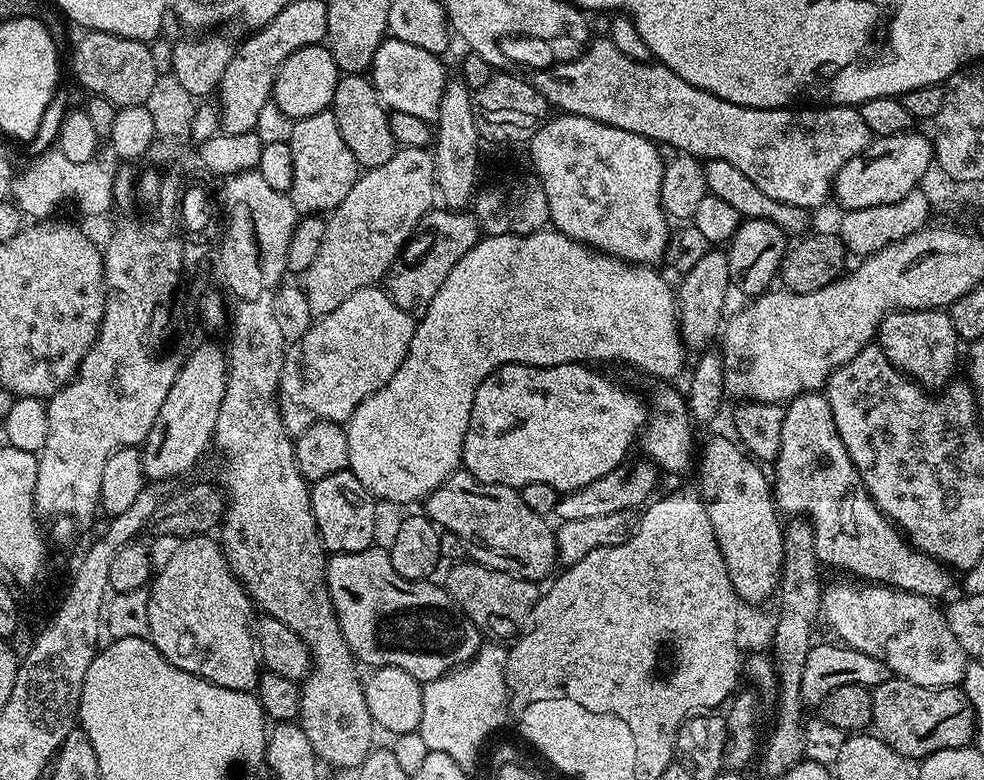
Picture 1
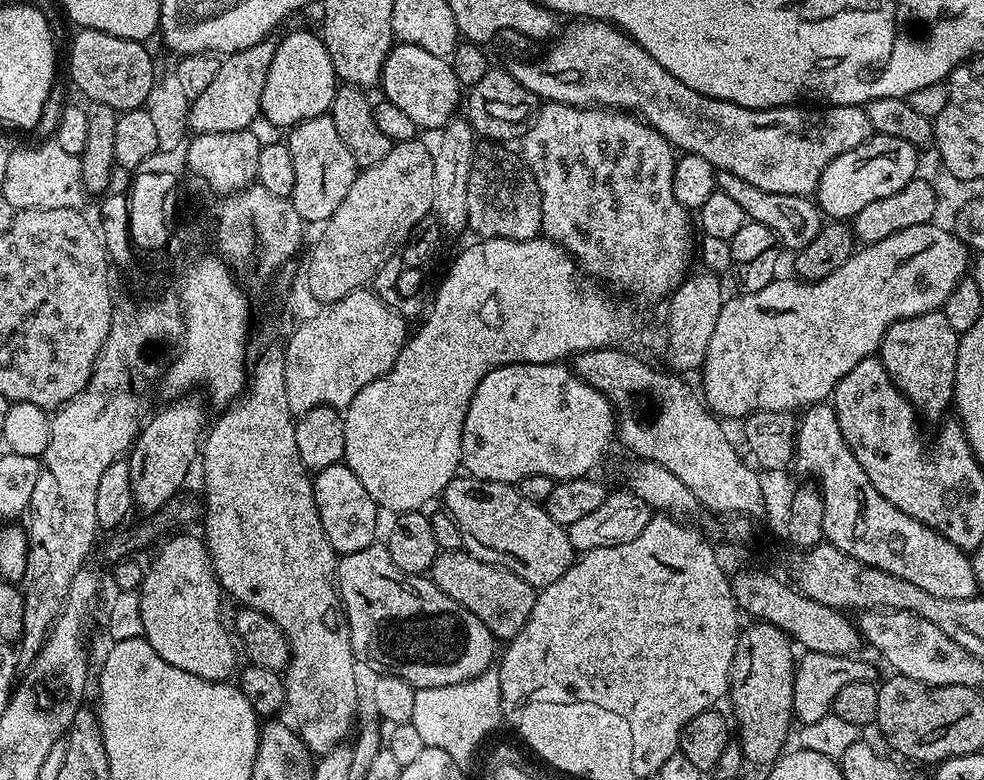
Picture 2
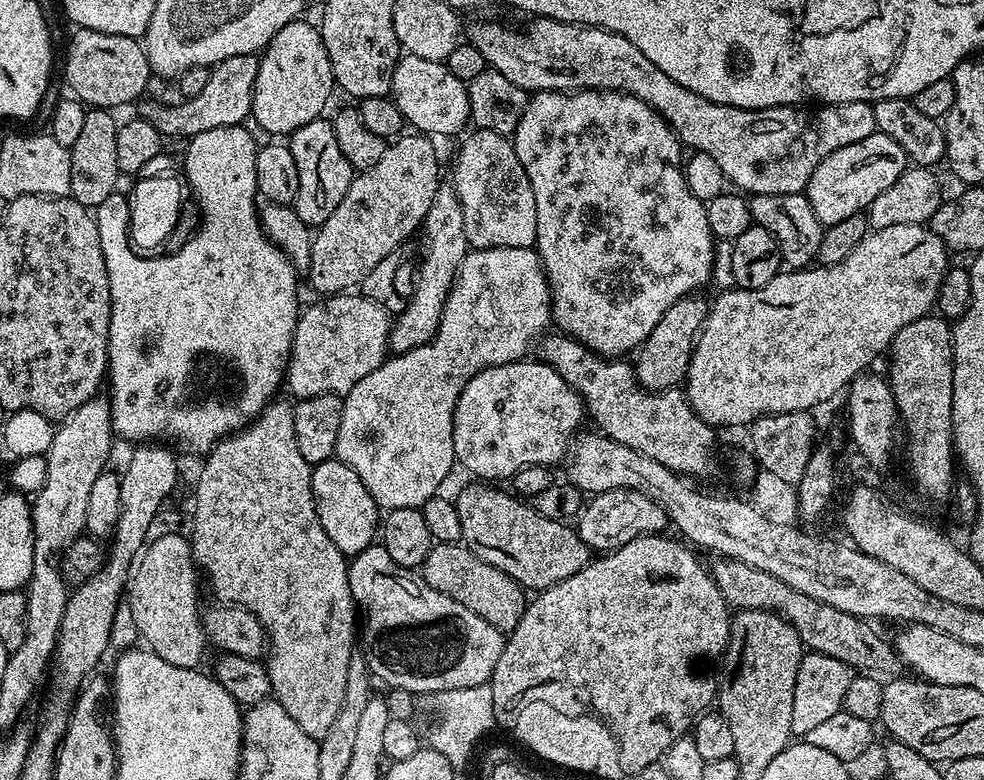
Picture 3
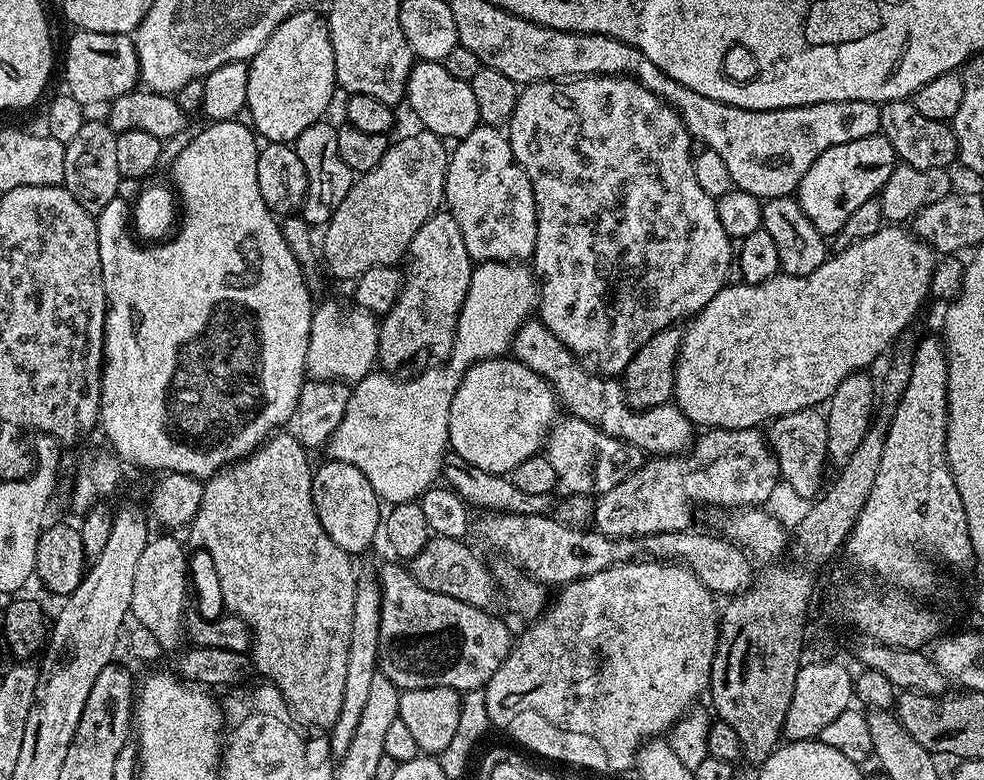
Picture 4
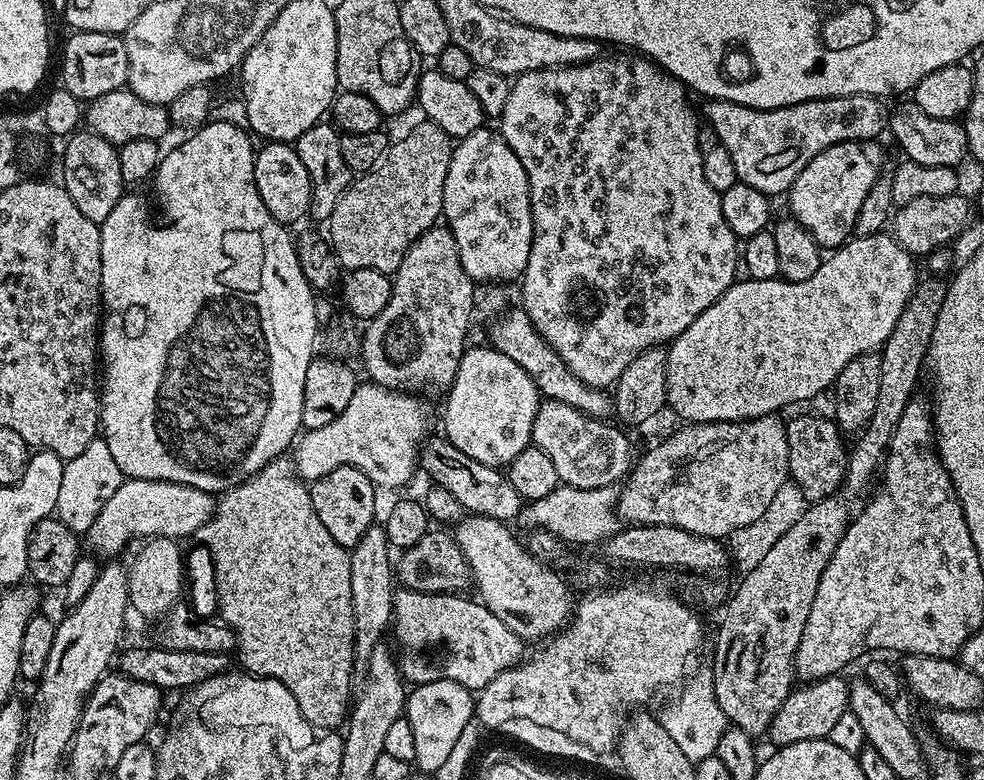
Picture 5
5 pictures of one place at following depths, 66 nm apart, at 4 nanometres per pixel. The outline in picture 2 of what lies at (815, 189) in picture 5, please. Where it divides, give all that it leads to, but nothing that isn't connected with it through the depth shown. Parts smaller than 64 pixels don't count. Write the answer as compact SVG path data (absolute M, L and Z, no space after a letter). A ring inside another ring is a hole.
M875 134L869 136L866 142L854 146L854 150L838 154L838 158L834 158L834 162L830 162L826 170L822 170L822 178L814 193L821 213L833 221L848 222L858 214L858 210L870 206L870 202L898 194L898 190L902 190L906 182L917 179L916 156L918 149L910 142Z

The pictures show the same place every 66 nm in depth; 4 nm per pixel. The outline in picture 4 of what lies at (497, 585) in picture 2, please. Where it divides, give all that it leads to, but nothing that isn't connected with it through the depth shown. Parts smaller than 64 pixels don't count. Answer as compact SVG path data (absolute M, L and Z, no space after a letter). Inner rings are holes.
M433 535L410 562L412 577L426 590L434 590L434 594L458 598L458 602L466 602L475 608L491 609L492 599L498 596L493 573L466 545L464 540Z

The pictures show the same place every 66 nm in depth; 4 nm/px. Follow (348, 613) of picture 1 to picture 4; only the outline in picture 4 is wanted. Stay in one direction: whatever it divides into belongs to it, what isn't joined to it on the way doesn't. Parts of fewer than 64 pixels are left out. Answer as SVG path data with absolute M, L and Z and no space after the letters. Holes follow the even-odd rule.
M403 563L388 564L378 573L380 581L380 593L382 594L382 622L378 626L378 672L379 675L390 678L394 686L398 689L405 688L453 688L455 692L466 693L483 689L485 684L490 682L494 670L506 662L514 643L514 632L507 628L496 616L491 616L491 611L475 608L466 602L458 602L458 598L450 598L446 594L434 594L434 590L426 590L412 577L411 571Z

